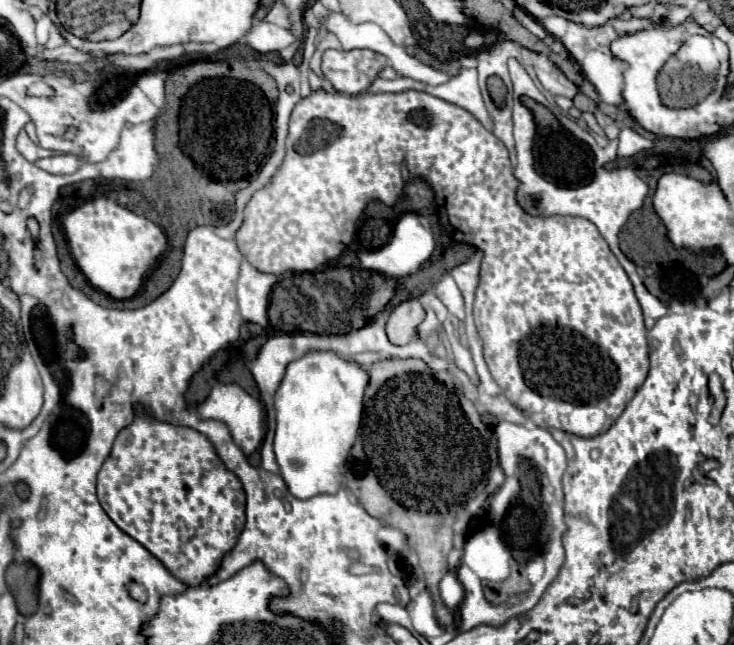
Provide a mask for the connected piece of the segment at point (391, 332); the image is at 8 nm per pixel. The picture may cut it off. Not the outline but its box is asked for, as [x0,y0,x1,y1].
[386,299,426,345]

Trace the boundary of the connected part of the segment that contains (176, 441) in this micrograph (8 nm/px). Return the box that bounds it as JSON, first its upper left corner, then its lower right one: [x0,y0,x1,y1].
[98,411,246,587]

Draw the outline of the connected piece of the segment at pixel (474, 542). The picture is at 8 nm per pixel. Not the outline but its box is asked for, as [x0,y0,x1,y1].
[462,525,510,581]

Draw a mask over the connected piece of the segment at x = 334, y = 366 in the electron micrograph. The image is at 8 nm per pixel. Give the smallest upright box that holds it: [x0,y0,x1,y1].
[274,351,368,499]

